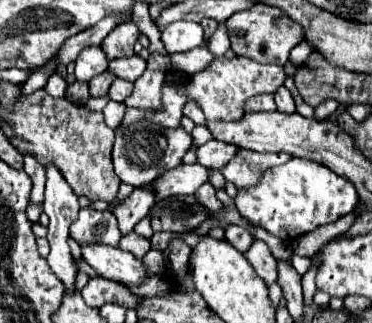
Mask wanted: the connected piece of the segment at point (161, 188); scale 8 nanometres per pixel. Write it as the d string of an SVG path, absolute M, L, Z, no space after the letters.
M179 164L179 168L171 168L171 172L161 174L155 180L155 202L177 196L177 194L195 194L201 184L207 182L207 168L201 164Z

